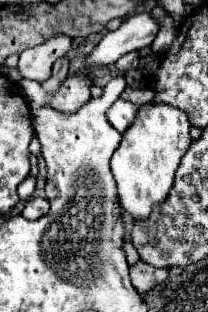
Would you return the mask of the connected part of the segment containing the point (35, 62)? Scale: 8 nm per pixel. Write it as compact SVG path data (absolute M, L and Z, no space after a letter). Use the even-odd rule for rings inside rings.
M60 36L40 46L34 46L32 50L24 50L18 62L20 76L39 83L46 81L52 76L52 64L56 62L56 58L64 56L70 50L70 46L70 38Z

